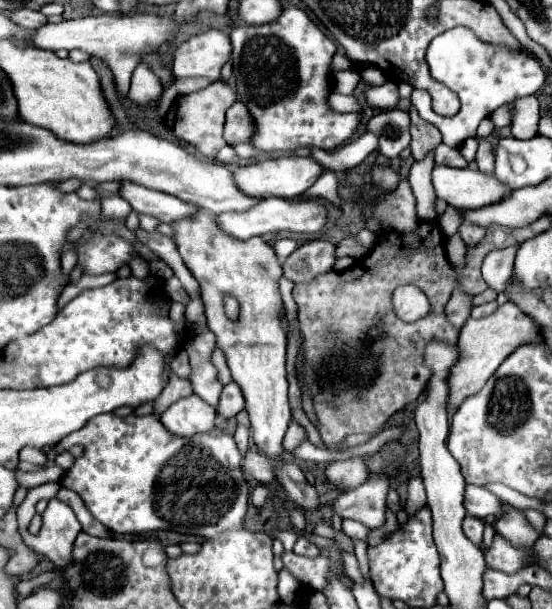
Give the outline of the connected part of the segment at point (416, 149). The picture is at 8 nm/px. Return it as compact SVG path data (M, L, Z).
M409 107L411 115L411 154L415 161L423 161L429 151L435 151L441 145L441 133L431 123L423 121L417 109Z

